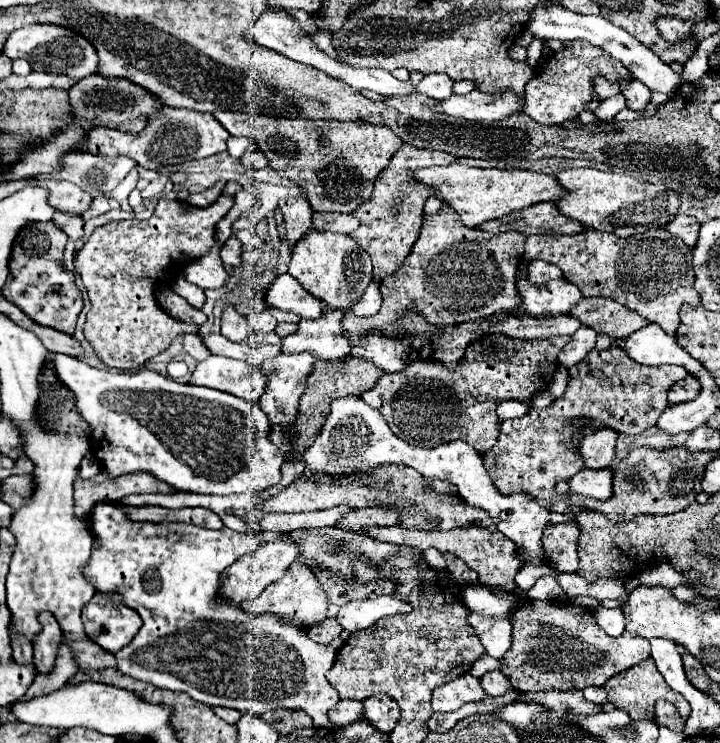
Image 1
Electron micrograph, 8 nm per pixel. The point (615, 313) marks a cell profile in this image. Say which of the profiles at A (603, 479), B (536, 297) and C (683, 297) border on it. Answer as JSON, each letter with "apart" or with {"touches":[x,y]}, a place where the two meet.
{"A":"apart","B":{"touches":[577,304]},"C":{"touches":[622,304]}}

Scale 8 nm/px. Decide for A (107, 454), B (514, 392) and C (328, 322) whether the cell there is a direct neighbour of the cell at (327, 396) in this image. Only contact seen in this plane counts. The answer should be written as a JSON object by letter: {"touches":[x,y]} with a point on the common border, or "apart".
{"A":{"touches":[275,444]},"B":{"touches":[373,386]},"C":{"touches":[333,359]}}

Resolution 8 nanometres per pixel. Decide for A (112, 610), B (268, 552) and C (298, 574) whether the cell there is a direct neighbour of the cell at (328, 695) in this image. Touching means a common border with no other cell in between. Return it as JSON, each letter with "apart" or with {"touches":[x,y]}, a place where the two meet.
{"A":{"touches":[129,607]},"B":{"touches":[222,579]},"C":{"touches":[275,615]}}

